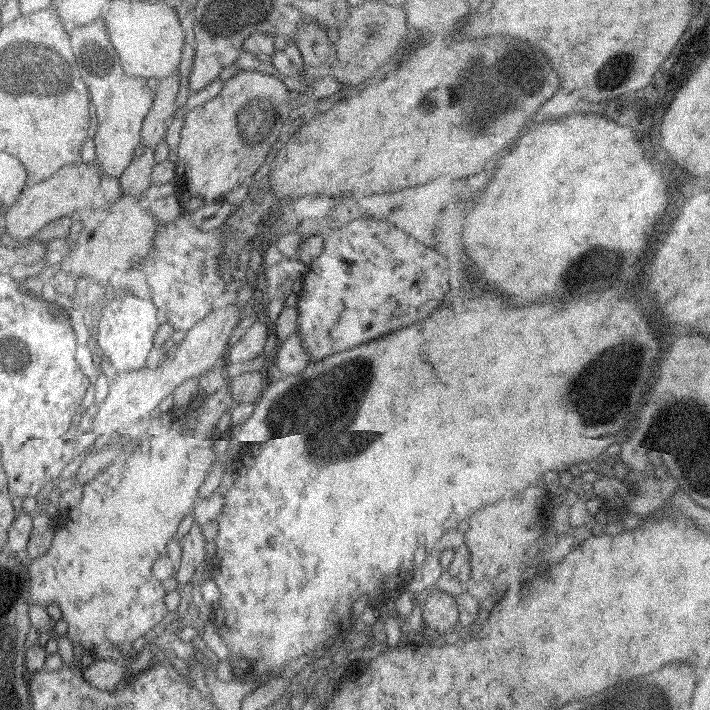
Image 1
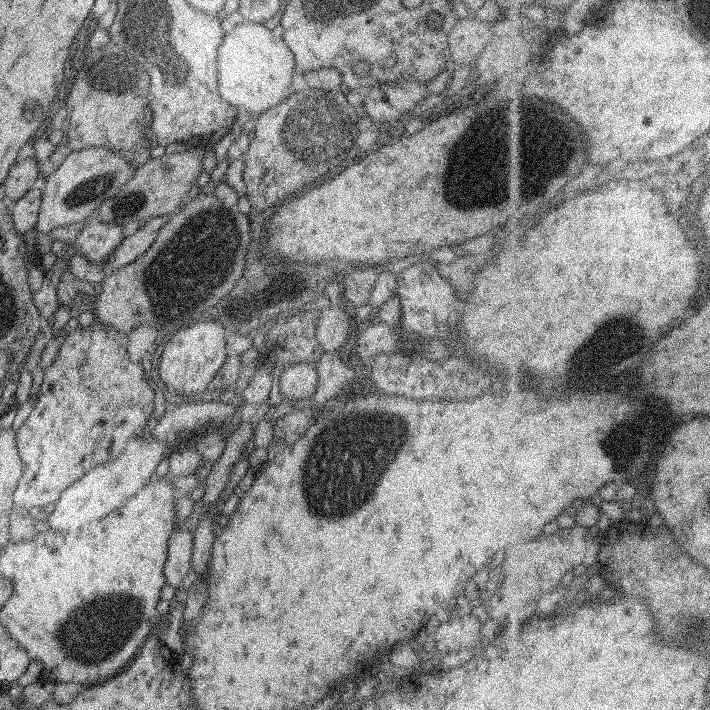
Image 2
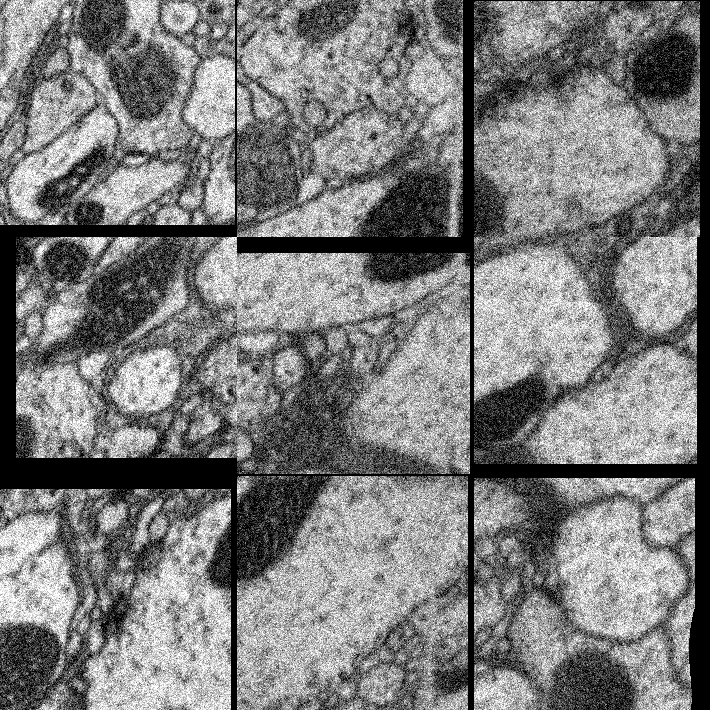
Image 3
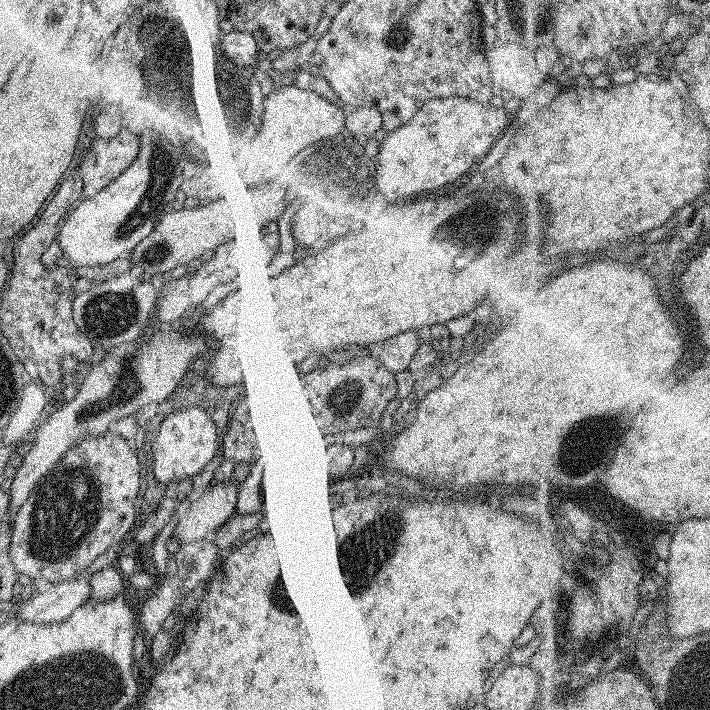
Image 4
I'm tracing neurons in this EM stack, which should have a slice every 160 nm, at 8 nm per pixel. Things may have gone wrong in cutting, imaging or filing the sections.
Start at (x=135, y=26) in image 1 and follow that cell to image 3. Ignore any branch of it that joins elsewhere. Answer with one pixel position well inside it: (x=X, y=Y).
(x=225, y=97)

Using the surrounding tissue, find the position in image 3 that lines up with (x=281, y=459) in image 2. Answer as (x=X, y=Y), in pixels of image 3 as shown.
(x=205, y=511)

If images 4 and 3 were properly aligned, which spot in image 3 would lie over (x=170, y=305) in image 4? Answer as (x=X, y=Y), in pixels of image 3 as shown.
(x=134, y=253)

